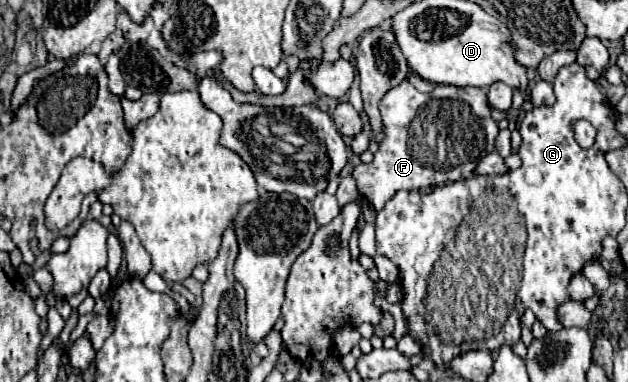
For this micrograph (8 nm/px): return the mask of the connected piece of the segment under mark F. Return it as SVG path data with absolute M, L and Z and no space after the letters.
M404 79L384 95L380 111L386 137L374 161L356 165L352 173L360 193L376 211L402 189L424 193L428 187L468 179L480 159L494 151L498 125L490 117L486 93L478 87L436 85L436 89L426 95Z

